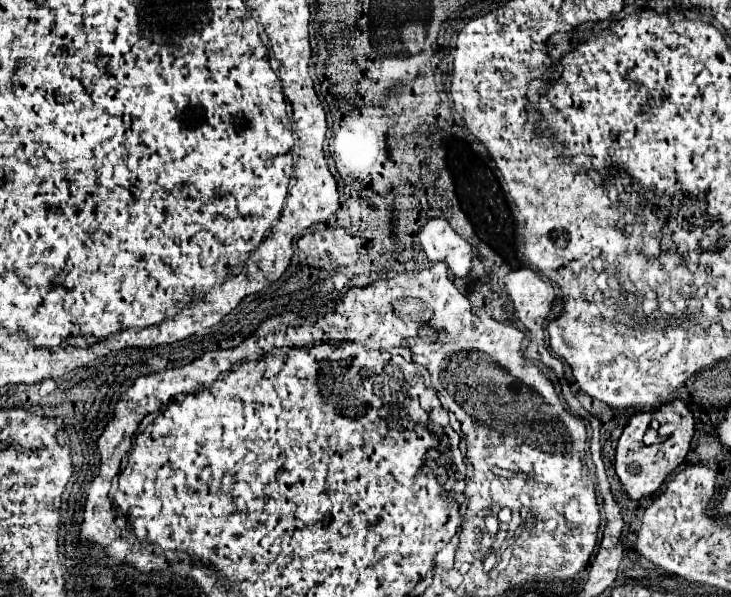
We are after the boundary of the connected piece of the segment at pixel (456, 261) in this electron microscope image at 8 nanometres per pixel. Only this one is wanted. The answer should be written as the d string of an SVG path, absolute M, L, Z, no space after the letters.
M434 217L428 219L416 233L422 251L430 261L442 261L455 276L464 278L472 267L472 247L450 227L448 221Z

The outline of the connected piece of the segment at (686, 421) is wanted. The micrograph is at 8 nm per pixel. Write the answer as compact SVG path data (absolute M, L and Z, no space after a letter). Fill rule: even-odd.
M674 401L652 413L638 413L630 419L630 423L624 427L624 431L618 439L614 467L616 467L616 475L620 477L626 493L632 501L652 495L664 483L664 479L684 461L684 457L690 449L692 435L694 435L694 417L688 411L688 407L684 405L684 401ZM652 419L656 419L660 423L660 433L666 437L666 441L646 445L644 435L650 427Z

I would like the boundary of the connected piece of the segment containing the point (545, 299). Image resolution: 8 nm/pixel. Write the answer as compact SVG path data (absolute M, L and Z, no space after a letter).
M520 267L504 277L504 285L522 323L544 321L548 317L550 305L556 297L552 283L544 281L532 269Z

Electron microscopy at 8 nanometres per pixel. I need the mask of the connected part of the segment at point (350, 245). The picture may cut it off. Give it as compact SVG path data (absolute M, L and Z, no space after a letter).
M324 227L298 239L298 249L312 267L350 265L358 259L354 237L344 227Z

